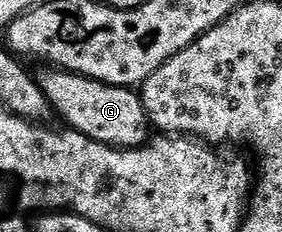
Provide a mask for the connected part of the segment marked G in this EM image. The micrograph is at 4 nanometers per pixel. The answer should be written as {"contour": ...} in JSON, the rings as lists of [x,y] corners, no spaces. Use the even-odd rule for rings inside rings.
{"contour":[[[45,68],[39,74],[39,81],[54,115],[65,121],[70,130],[77,130],[96,142],[108,146],[120,146],[123,150],[133,150],[136,146],[150,141],[151,127],[149,114],[141,103],[140,93],[127,86],[109,86],[82,74],[72,74],[70,70]]]}

